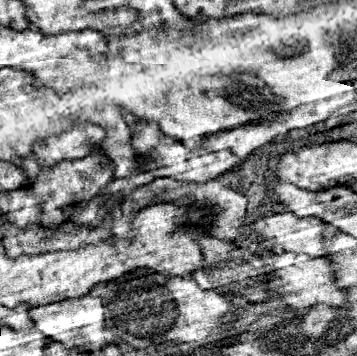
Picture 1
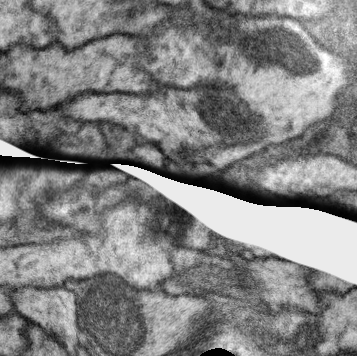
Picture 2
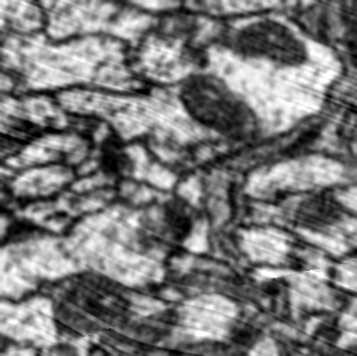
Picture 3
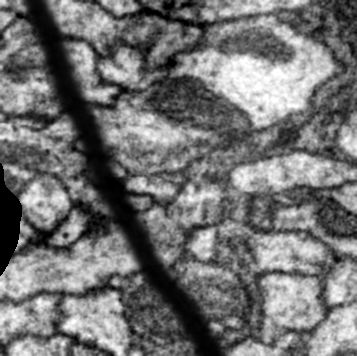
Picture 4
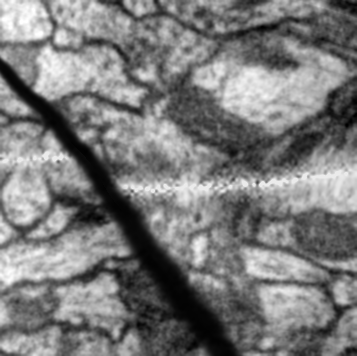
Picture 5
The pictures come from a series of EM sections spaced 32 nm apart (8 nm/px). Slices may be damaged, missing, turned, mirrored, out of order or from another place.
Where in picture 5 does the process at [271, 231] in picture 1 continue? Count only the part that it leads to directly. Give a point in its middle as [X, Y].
[269, 265]

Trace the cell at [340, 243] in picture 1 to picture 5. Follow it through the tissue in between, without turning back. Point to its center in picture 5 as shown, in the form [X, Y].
[351, 289]

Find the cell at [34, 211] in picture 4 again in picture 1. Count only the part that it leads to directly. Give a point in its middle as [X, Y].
[23, 208]

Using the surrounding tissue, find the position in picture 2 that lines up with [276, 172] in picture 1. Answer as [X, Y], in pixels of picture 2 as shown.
[256, 181]

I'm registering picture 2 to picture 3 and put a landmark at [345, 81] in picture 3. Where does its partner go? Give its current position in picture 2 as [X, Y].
[356, 89]

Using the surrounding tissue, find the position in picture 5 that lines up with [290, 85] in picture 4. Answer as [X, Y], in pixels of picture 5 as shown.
[303, 91]

